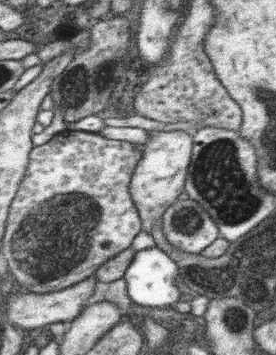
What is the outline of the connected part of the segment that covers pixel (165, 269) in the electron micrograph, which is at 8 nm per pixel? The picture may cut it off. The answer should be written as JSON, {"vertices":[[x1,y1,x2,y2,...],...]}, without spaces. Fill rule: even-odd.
{"vertices":[[150,248,149,250,140,250,135,252,134,259,128,266,123,279,126,281,128,296,133,302,135,310,148,306,148,308,168,308,176,304,182,296,182,291,176,284,176,278,179,275,179,267,174,259,166,255,166,252,160,248]]}

